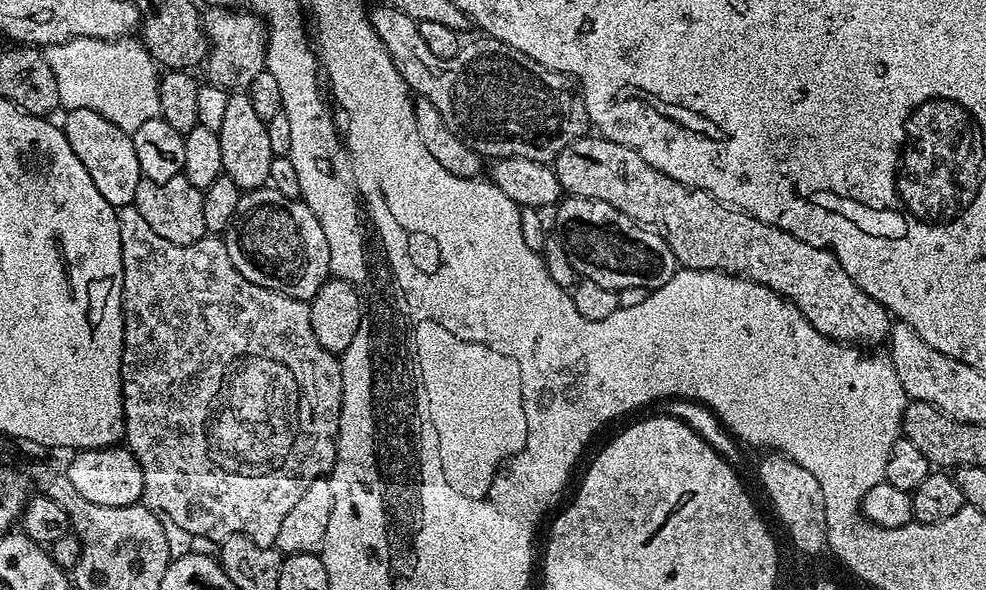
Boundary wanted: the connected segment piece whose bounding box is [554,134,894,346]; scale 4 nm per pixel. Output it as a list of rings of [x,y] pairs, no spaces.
[[[585,134],[570,142],[570,146],[566,146],[566,150],[556,156],[554,167],[560,187],[567,195],[610,202],[614,210],[626,214],[637,224],[650,226],[652,231],[668,243],[680,268],[725,272],[750,282],[758,282],[793,304],[804,315],[806,322],[810,322],[810,326],[818,330],[818,334],[838,340],[841,344],[868,346],[864,344],[883,345],[887,341],[888,331],[894,323],[893,317],[877,300],[870,298],[870,294],[866,294],[854,283],[850,274],[842,270],[838,258],[834,258],[834,254],[827,248],[810,246],[778,226],[770,226],[736,208],[729,208],[727,204],[720,204],[702,190],[687,188],[682,182],[654,170],[654,166],[638,158],[634,150],[613,140],[605,140],[599,134]]]

